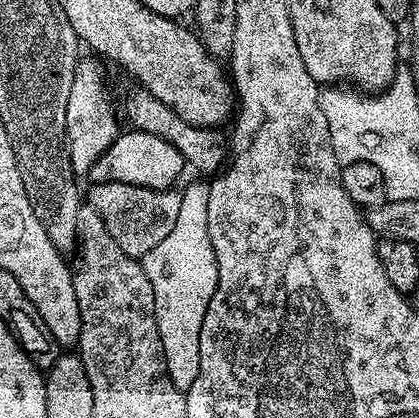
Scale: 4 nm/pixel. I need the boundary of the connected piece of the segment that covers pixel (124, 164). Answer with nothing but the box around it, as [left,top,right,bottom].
[88,128,187,190]

